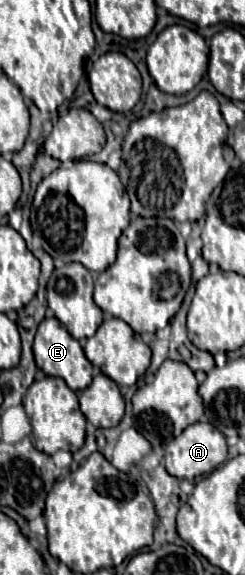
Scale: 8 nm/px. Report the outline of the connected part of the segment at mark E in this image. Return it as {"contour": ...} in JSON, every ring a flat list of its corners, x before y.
{"contour":[[45,318,39,324,39,330,37,330,35,342,33,342,33,354,35,354,37,366,47,376,63,378,71,390,85,390,93,378,93,364,85,358,79,342,65,330,65,326,57,318]]}

